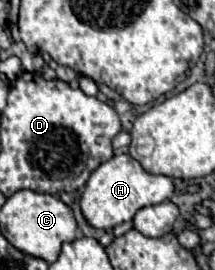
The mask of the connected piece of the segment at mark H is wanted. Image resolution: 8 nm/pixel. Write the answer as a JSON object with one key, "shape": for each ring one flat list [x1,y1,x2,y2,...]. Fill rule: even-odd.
{"shape":[[122,152,122,154,114,154,108,162,100,164,90,174,86,188,82,192,80,208,82,208,82,214,86,216,86,220,94,228,112,230,114,226,132,220,140,208,160,204,160,202,168,200,172,194,174,194,174,180,172,178,148,174,140,166,140,162,136,162,130,154]]}

